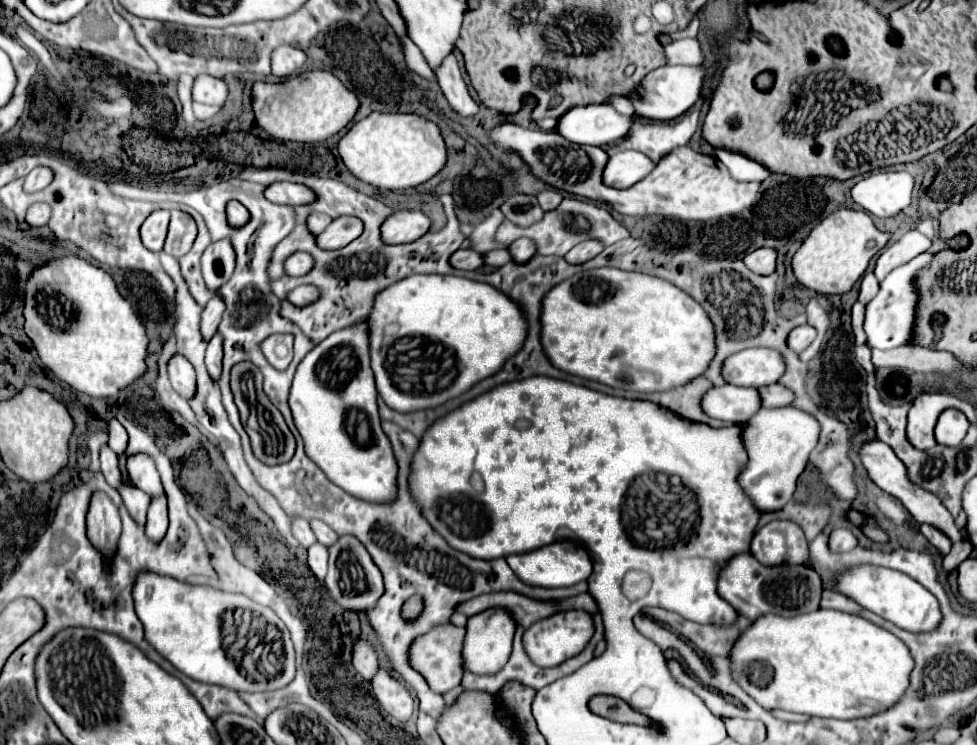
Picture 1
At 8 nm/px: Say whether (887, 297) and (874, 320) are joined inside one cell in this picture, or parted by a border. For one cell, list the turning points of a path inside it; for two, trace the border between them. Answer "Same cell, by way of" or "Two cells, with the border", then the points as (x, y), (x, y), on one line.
Same cell, by way of (873, 306)

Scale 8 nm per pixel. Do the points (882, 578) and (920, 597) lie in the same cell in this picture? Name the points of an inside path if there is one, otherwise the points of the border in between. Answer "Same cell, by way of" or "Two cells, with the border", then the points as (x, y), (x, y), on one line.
Same cell, by way of (903, 583)

